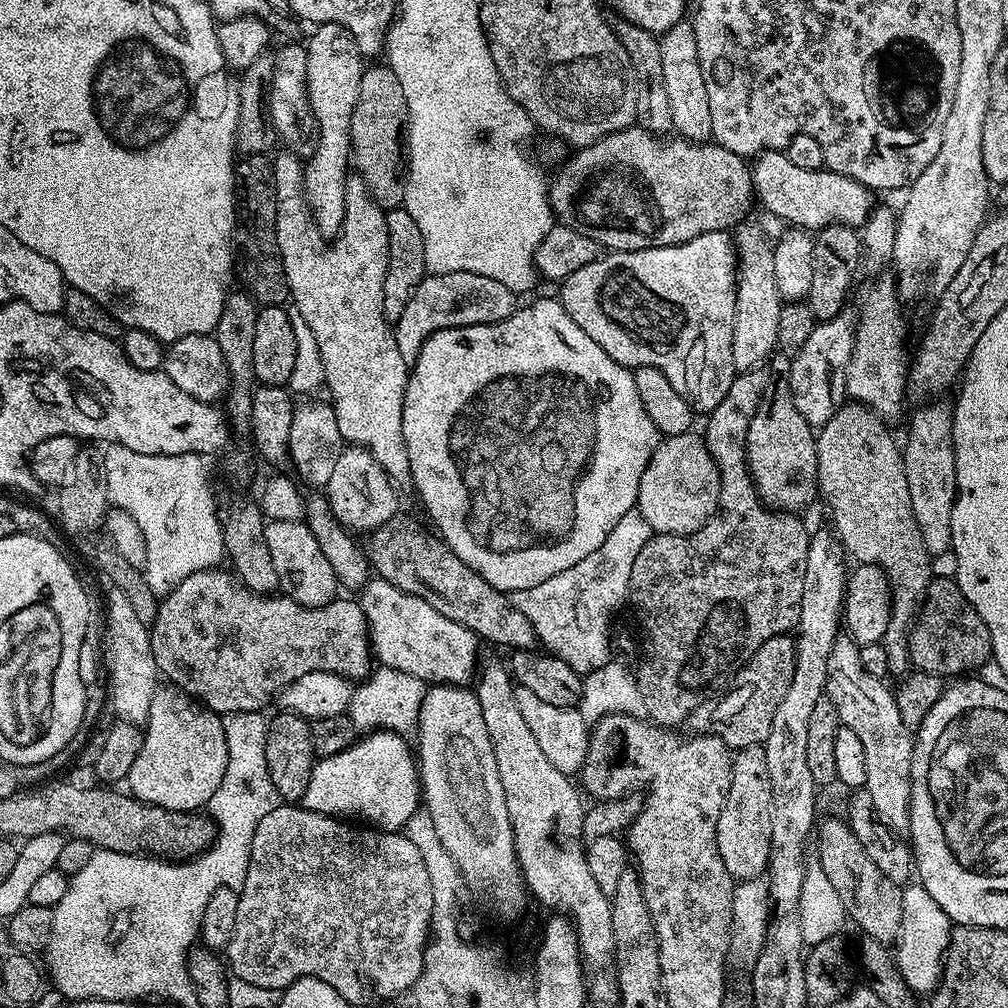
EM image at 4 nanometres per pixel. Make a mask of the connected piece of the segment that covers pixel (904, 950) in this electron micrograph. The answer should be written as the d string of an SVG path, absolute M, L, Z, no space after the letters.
M918 882L909 883L903 889L902 922L898 943L894 948L894 959L902 978L910 985L913 993L931 993L939 984L944 954L948 951L953 927L952 920L944 913L942 906L938 906L938 902L930 898L930 890L926 890Z

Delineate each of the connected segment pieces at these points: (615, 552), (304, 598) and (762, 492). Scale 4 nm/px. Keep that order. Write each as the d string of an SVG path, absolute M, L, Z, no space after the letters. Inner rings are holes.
M631 508L626 514L622 514L618 526L610 530L606 542L602 542L602 546L598 546L594 554L586 554L586 558L582 558L578 566L570 566L570 570L562 570L562 574L554 574L554 578L546 578L546 582L538 582L536 586L511 593L512 605L528 619L537 641L541 645L544 643L551 655L557 656L581 674L598 670L613 659L612 640L608 637L608 631L612 628L612 615L620 607L625 607L634 558L638 558L638 550L642 550L642 546L646 546L653 535L650 522L642 518L639 508Z
M303 519L294 522L278 522L270 520L265 523L265 542L270 548L270 557L274 562L274 570L280 579L279 591L289 596L294 602L298 602L307 608L326 606L332 600L337 599L338 585L336 575L322 554L322 546L318 546L318 538L308 528Z
M777 351L769 357L767 384L745 440L749 473L757 492L765 503L784 510L798 510L796 508L808 503L817 491L815 435L811 425L806 423L794 406L788 378L791 369L791 357L787 353Z

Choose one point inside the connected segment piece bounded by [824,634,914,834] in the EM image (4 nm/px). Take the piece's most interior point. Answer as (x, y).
(865, 705)

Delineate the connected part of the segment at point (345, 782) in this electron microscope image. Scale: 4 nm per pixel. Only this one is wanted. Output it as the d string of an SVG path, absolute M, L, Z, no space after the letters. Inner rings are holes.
M377 730L357 739L351 748L317 759L303 807L323 816L355 818L381 832L400 832L422 804L418 764L404 740L403 735Z

